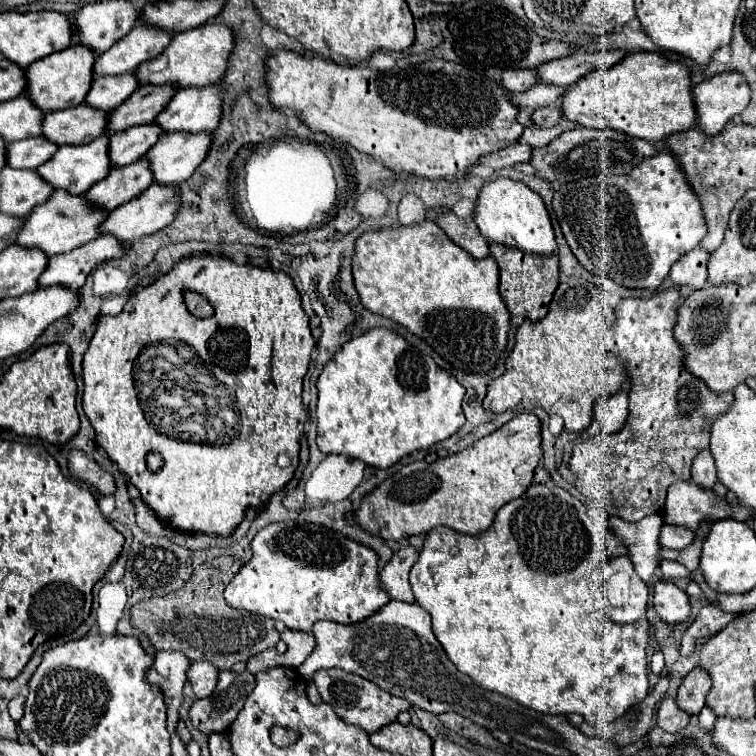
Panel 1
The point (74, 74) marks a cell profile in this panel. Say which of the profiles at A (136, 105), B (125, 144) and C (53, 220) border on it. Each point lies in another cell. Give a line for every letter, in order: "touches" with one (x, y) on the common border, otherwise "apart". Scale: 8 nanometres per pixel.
A: apart
B: apart
C: apart

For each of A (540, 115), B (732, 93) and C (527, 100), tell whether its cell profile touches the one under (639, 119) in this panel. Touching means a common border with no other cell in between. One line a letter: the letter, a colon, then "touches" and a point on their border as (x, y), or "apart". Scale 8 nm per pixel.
A: touches (560, 109)
B: touches (694, 104)
C: touches (561, 95)

